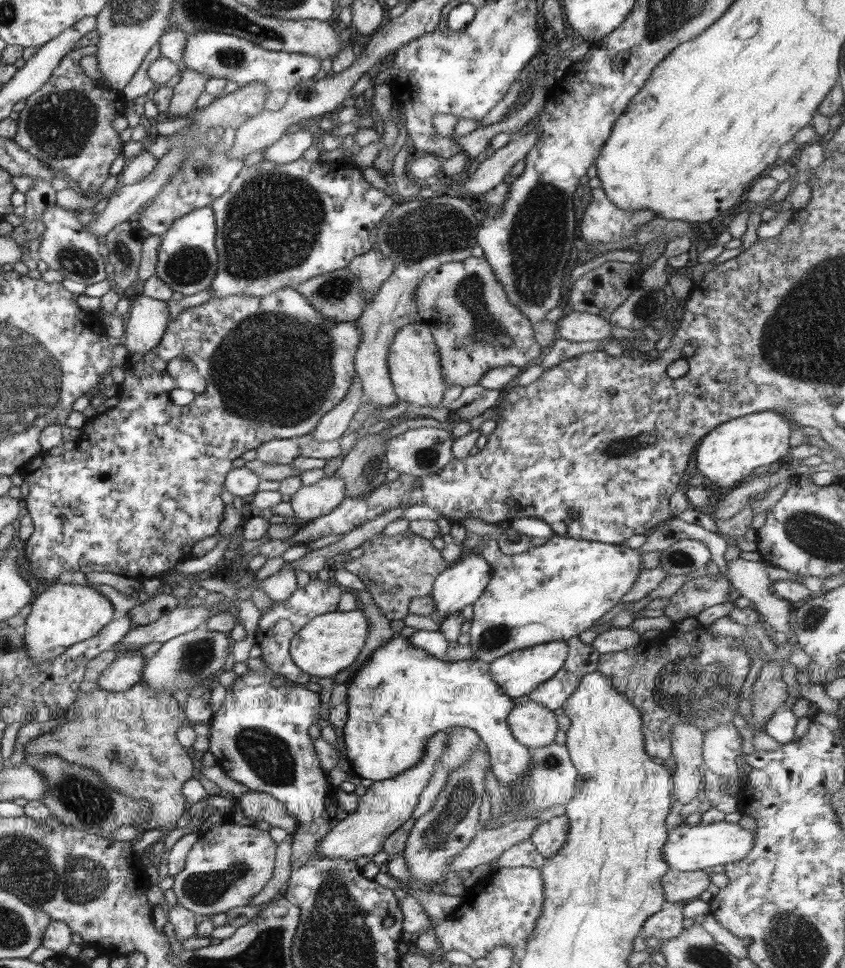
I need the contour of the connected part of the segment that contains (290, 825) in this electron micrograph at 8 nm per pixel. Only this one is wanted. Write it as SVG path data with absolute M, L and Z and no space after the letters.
M249 791L240 798L235 799L235 806L231 812L241 808L247 812L249 819L256 821L266 821L272 827L284 829L289 834L294 834L296 830L296 818L290 817L286 806L274 799L270 794Z

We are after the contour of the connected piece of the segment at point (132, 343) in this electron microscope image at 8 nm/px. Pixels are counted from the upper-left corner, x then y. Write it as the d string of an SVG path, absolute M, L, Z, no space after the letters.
M140 294L131 300L122 345L129 353L144 355L156 349L170 322L170 302Z

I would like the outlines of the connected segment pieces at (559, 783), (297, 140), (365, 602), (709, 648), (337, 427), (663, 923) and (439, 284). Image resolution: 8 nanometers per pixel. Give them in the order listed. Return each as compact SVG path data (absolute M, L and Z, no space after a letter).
M554 742L548 746L529 749L529 753L531 754L533 769L529 774L528 784L524 786L524 811L526 812L518 814L518 812L505 810L494 822L488 820L486 829L496 829L506 823L524 819L524 815L530 815L530 813L536 813L536 811L542 811L542 809L544 809L544 814L549 813L552 806L566 805L574 797L574 784L578 771L571 761L568 749L564 745Z
M306 128L292 134L285 134L280 140L264 149L264 160L274 164L288 164L303 158L304 152L312 146L314 136Z
M367 591L357 592L359 608L368 619L369 631L365 640L365 645L360 651L354 664L351 664L343 673L342 679L350 680L360 670L360 667L368 660L373 650L387 643L397 633L390 627L391 620L388 620L383 614L382 609L374 602L372 595Z
M674 624L670 629L672 632L667 635L660 634L648 641L642 640L634 646L626 648L626 650L612 651L611 653L600 655L598 661L598 671L608 675L613 682L612 686L622 694L625 694L628 697L628 700L640 711L646 754L652 758L662 758L664 761L668 758L672 758L673 755L671 749L671 730L675 724L679 724L679 722L682 724L696 724L700 727L700 732L705 734L708 730L712 730L721 724L733 722L735 715L740 714L738 711L738 701L741 695L742 686L744 686L744 680L746 680L746 674L748 674L750 665L753 661L748 657L746 651L738 649L734 645L736 640L734 637L727 637L720 633L715 633L712 629L707 629L706 626L699 625L699 627L696 627L689 632L683 632L678 629L678 624Z
M354 373L354 384L350 392L340 401L330 412L327 412L311 432L314 440L318 442L337 441L343 437L352 422L352 416L358 412L358 408L363 404L362 386L357 384Z
M666 901L662 910L648 918L642 926L641 937L658 939L658 941L676 938L684 932L682 920L684 920L684 910L686 902L681 904L669 903Z
M470 256L432 269L416 287L415 300L421 322L429 326L438 346L442 379L448 388L480 385L490 369L528 368L538 364L545 352L534 339L533 323L508 301L484 257Z

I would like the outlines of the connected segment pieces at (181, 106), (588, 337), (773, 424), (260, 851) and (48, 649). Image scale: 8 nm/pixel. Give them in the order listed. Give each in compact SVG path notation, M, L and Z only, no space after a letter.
M182 68L180 81L173 87L173 95L166 116L162 118L175 119L186 117L197 110L196 100L205 90L206 83L211 76L197 70Z
M568 310L556 324L559 338L569 342L594 342L611 337L612 325L596 314Z
M760 411L720 423L695 448L695 468L708 484L717 488L734 488L752 470L777 462L790 450L790 432L794 424L784 414Z
M230 822L199 834L198 842L186 857L184 869L174 877L172 890L177 902L200 919L236 906L246 906L270 880L276 849L269 832L255 826L238 826Z
M56 582L36 597L26 622L23 634L27 655L32 662L46 662L72 645L96 636L114 618L115 608L93 586L68 585Z

